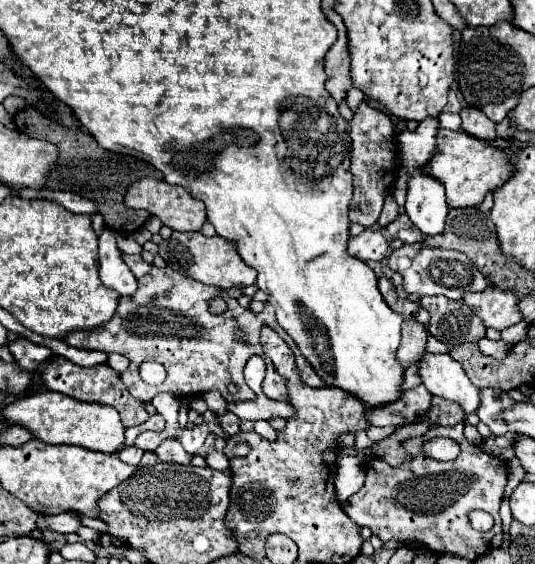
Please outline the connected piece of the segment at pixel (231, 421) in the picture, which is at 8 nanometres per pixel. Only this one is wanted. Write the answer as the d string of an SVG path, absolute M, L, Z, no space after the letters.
M224 412L224 414L215 414L216 418L218 418L220 428L222 428L226 434L234 434L234 430L236 430L236 432L240 430L240 418L238 418L238 416L234 416L234 414L230 414L230 412Z

